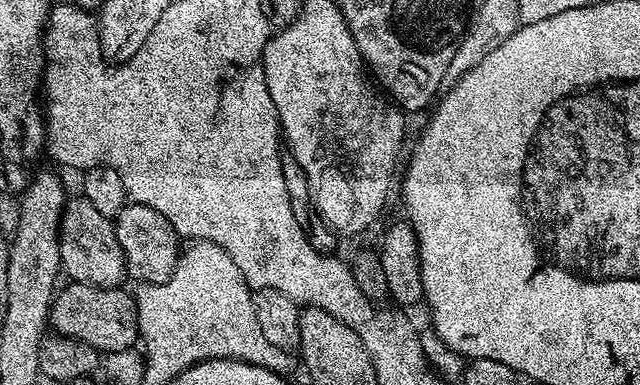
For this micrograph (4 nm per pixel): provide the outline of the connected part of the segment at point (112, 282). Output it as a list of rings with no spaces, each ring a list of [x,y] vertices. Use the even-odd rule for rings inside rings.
[[[84,194],[70,195],[62,210],[59,254],[64,275],[79,284],[94,284],[100,288],[120,288],[126,283],[123,246],[119,246],[116,223],[99,214]]]

